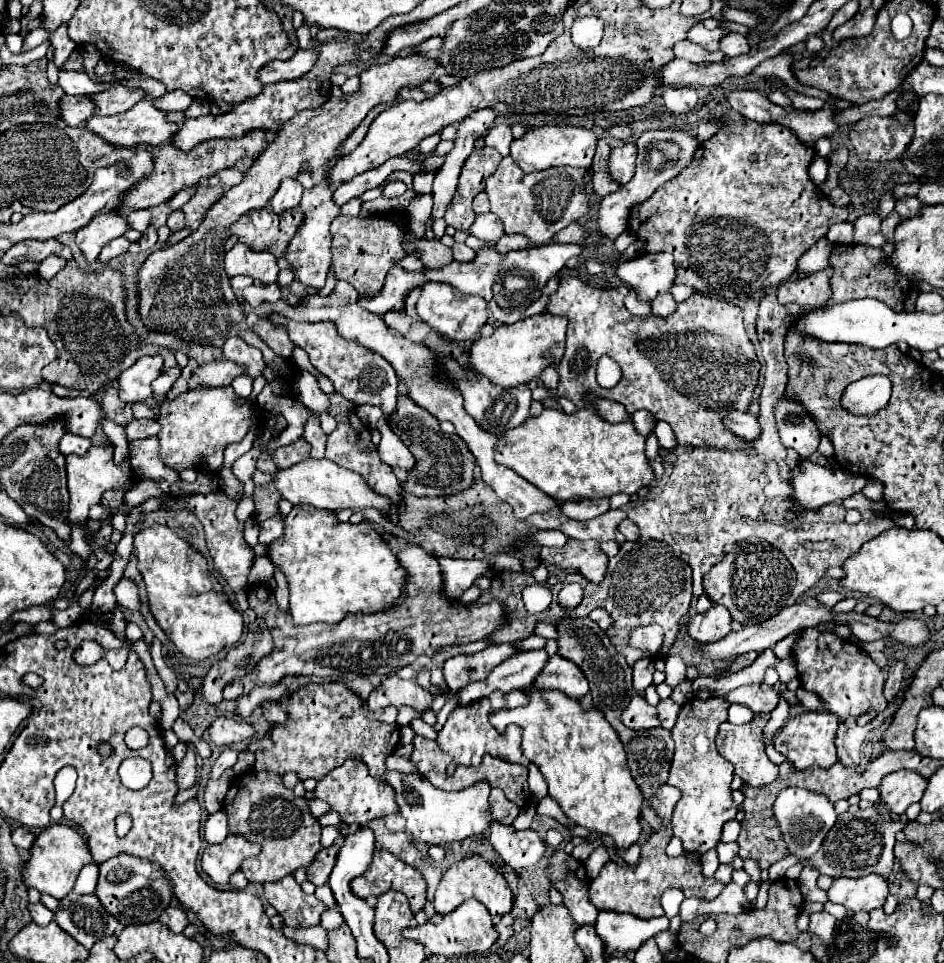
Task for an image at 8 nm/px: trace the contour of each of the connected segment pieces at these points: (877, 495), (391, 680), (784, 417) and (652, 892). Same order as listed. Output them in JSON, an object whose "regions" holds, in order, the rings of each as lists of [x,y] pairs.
{"regions":[[[[870,479],[868,485],[866,485],[866,489],[864,489],[862,493],[864,493],[868,499],[878,501],[878,499],[882,499],[882,495],[884,495],[884,483],[882,483],[882,481],[874,481],[874,479]]],[[[390,675],[382,681],[382,685],[376,691],[372,691],[366,703],[370,711],[378,711],[384,707],[412,707],[418,713],[422,713],[430,709],[432,699],[432,693],[418,685],[416,679],[404,681],[398,675]]],[[[778,401],[776,405],[776,421],[778,421],[778,435],[784,447],[790,447],[800,453],[800,457],[808,459],[820,443],[818,427],[814,425],[812,417],[794,401]]],[[[662,785],[662,789],[658,789],[658,797],[654,797],[654,809],[656,809],[658,817],[662,819],[664,827],[660,831],[654,831],[650,835],[650,839],[646,841],[646,845],[642,845],[642,849],[654,849],[654,855],[642,855],[636,865],[616,865],[614,861],[608,861],[590,885],[588,895],[590,895],[592,905],[596,905],[598,909],[616,911],[616,913],[630,913],[640,919],[652,919],[652,917],[664,915],[660,897],[668,887],[678,887],[678,889],[682,889],[682,893],[686,897],[698,897],[698,899],[706,899],[706,901],[714,899],[722,893],[724,883],[716,881],[714,877],[704,877],[700,861],[692,861],[688,857],[668,857],[664,853],[664,847],[672,837],[672,823],[670,823],[672,811],[680,797],[682,797],[682,793],[676,787]]]]}

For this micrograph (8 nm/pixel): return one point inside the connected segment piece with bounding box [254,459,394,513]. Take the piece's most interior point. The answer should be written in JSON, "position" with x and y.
{"position":[322,484]}

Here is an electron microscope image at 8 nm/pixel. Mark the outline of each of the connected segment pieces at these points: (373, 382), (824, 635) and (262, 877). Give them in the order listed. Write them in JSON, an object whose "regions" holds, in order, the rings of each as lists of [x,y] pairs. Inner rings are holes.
{"regions":[[[[270,313],[268,321],[276,327],[284,327],[288,331],[290,341],[294,345],[302,347],[310,355],[310,363],[318,369],[318,373],[326,375],[336,391],[344,399],[354,399],[356,405],[376,405],[384,411],[384,415],[390,415],[392,409],[396,407],[396,397],[398,397],[398,377],[392,369],[392,365],[374,353],[372,349],[366,349],[364,345],[358,345],[356,341],[346,341],[336,325],[332,321],[322,321],[322,323],[308,323],[308,321],[294,321],[288,317],[282,317],[278,313]]],[[[808,628],[798,633],[792,645],[792,655],[802,687],[816,693],[824,701],[828,711],[836,713],[842,721],[848,717],[856,719],[868,711],[880,713],[886,709],[886,699],[882,695],[886,681],[884,671],[878,669],[870,655],[858,645],[840,639],[836,633]]],[[[246,771],[232,779],[232,785],[224,799],[224,811],[228,815],[228,833],[242,835],[246,841],[258,841],[262,845],[260,855],[242,863],[242,873],[250,883],[274,883],[286,875],[292,875],[300,867],[308,867],[320,851],[320,823],[310,813],[308,801],[296,797],[292,789],[282,785],[282,777],[270,771]]]]}

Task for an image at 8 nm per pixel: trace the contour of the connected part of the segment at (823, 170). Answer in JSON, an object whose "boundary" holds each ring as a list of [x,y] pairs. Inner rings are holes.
{"boundary":[[[816,155],[814,157],[814,161],[812,161],[812,165],[810,165],[810,169],[808,169],[808,173],[810,173],[810,179],[814,181],[814,179],[822,179],[822,181],[814,181],[814,185],[824,185],[826,183],[826,177],[828,177],[828,161],[824,159],[824,157],[820,157],[820,155]]]}

